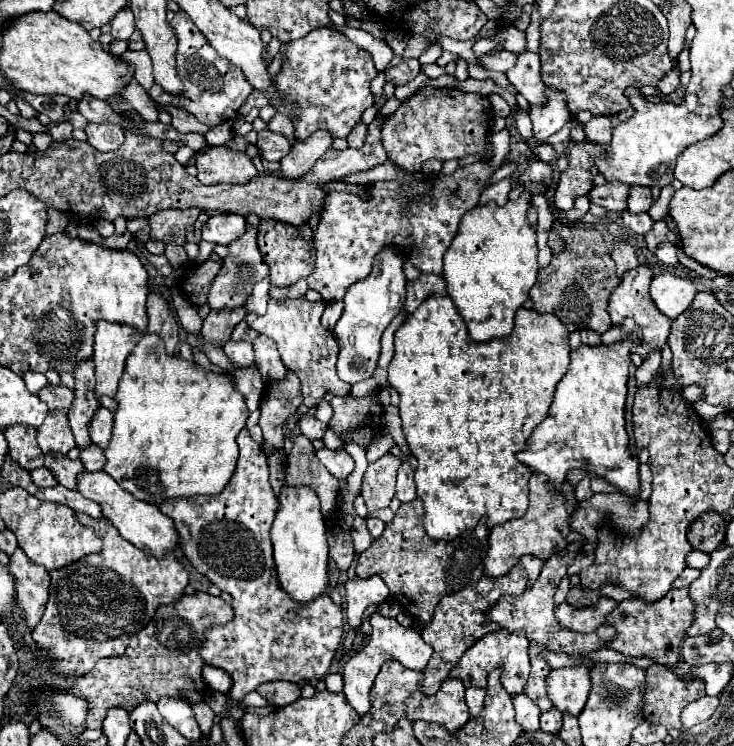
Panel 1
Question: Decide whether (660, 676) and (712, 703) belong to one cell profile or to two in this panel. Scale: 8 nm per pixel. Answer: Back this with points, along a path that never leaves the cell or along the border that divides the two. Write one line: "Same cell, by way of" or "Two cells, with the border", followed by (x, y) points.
Two cells, with the border (683, 729), (683, 724), (681, 721), (682, 710), (688, 704), (690, 704), (690, 702), (695, 702), (696, 700), (703, 698), (705, 695)

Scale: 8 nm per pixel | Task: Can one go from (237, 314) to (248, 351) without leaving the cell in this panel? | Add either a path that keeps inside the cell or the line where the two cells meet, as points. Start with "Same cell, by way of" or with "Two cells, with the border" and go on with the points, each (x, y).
Two cells, with the border (231, 339), (223, 345), (223, 351), (233, 363), (241, 367)

